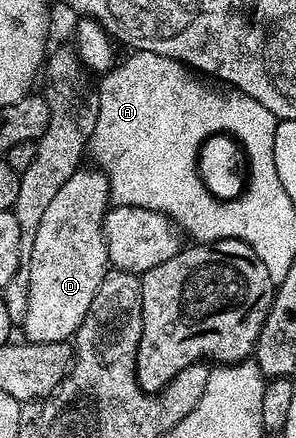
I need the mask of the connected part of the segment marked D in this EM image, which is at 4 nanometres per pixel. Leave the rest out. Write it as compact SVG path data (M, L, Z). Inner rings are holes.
M82 166L67 177L63 189L59 189L47 204L39 229L35 229L35 245L31 245L31 293L27 293L27 313L23 324L24 338L31 343L72 340L79 325L83 325L83 317L87 317L87 309L91 309L91 301L95 301L95 293L99 293L99 285L103 285L103 277L111 270L109 245L105 242L103 229L105 213L111 206L109 182L100 169L88 166Z

